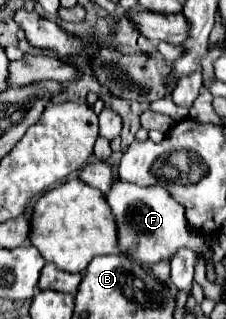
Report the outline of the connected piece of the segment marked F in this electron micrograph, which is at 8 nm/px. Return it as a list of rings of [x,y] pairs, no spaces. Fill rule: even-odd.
[[[117,180],[107,194],[107,202],[115,214],[119,226],[119,248],[127,252],[131,262],[149,268],[159,260],[171,258],[179,248],[187,246],[191,250],[207,250],[203,238],[191,238],[187,230],[187,220],[183,214],[183,206],[167,194],[161,186],[135,186],[123,180]]]

